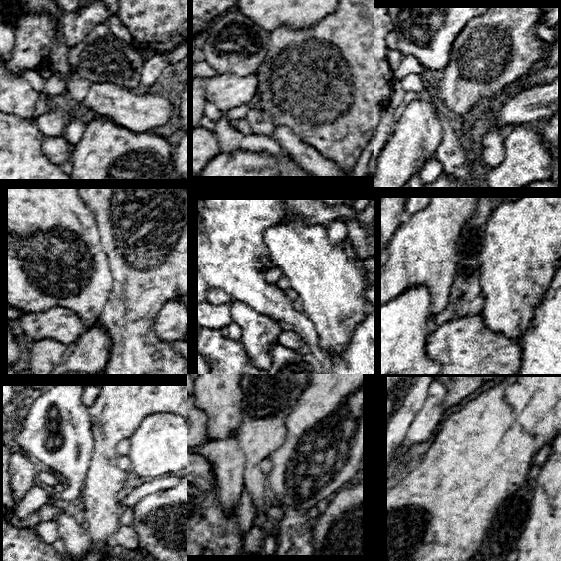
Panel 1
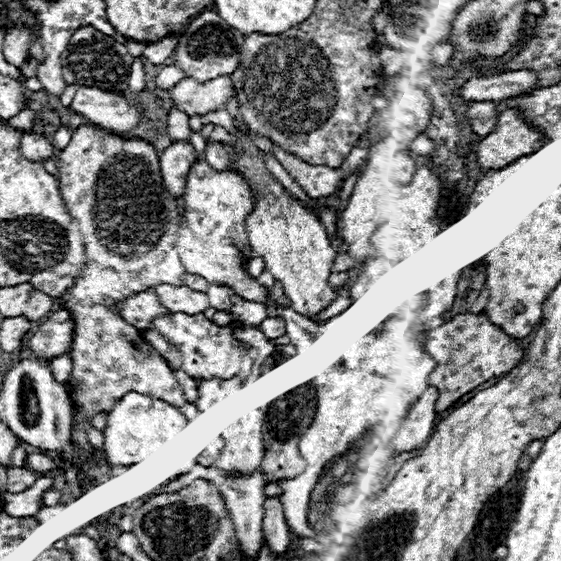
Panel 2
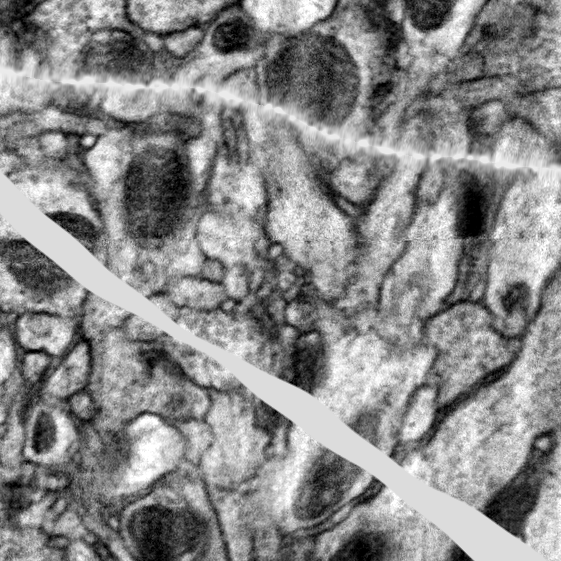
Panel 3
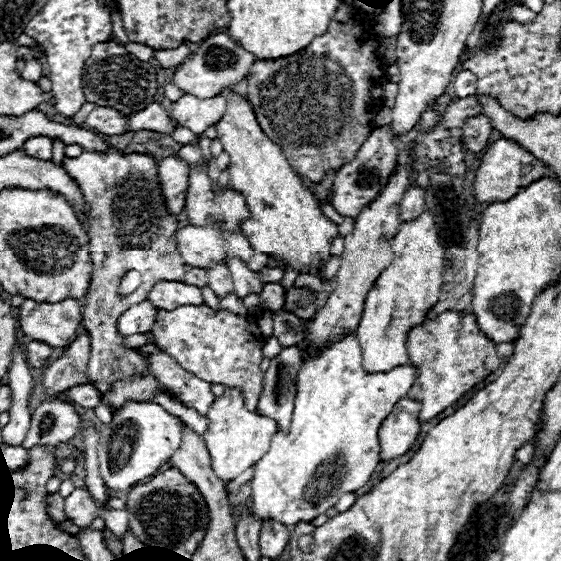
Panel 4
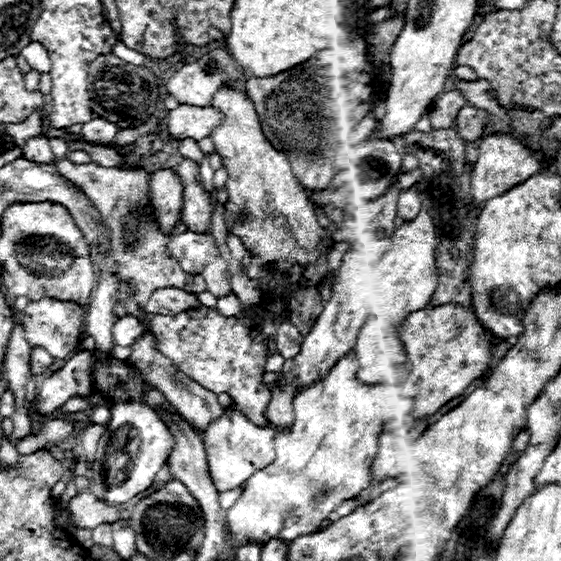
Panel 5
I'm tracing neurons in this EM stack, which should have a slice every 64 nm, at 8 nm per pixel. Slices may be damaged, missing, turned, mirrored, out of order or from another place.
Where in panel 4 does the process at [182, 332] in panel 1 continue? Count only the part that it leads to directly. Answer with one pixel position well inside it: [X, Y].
[140, 319]

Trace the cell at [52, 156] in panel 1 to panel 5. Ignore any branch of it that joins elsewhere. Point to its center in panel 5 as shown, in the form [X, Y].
[38, 149]

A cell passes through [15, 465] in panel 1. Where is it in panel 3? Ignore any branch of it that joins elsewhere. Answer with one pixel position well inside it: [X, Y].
[11, 453]

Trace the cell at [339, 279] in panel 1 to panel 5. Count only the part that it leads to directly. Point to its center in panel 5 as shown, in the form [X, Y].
[282, 225]

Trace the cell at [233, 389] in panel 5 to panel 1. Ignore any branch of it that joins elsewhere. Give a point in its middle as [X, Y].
[231, 362]

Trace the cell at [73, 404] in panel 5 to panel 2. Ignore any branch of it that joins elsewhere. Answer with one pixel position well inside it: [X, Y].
[61, 367]

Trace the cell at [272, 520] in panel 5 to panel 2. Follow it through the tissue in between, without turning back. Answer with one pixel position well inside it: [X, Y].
[369, 390]

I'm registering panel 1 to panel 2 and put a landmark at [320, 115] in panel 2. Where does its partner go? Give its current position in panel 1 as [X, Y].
[340, 113]

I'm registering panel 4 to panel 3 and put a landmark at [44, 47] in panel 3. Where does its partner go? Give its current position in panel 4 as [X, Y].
[45, 53]

